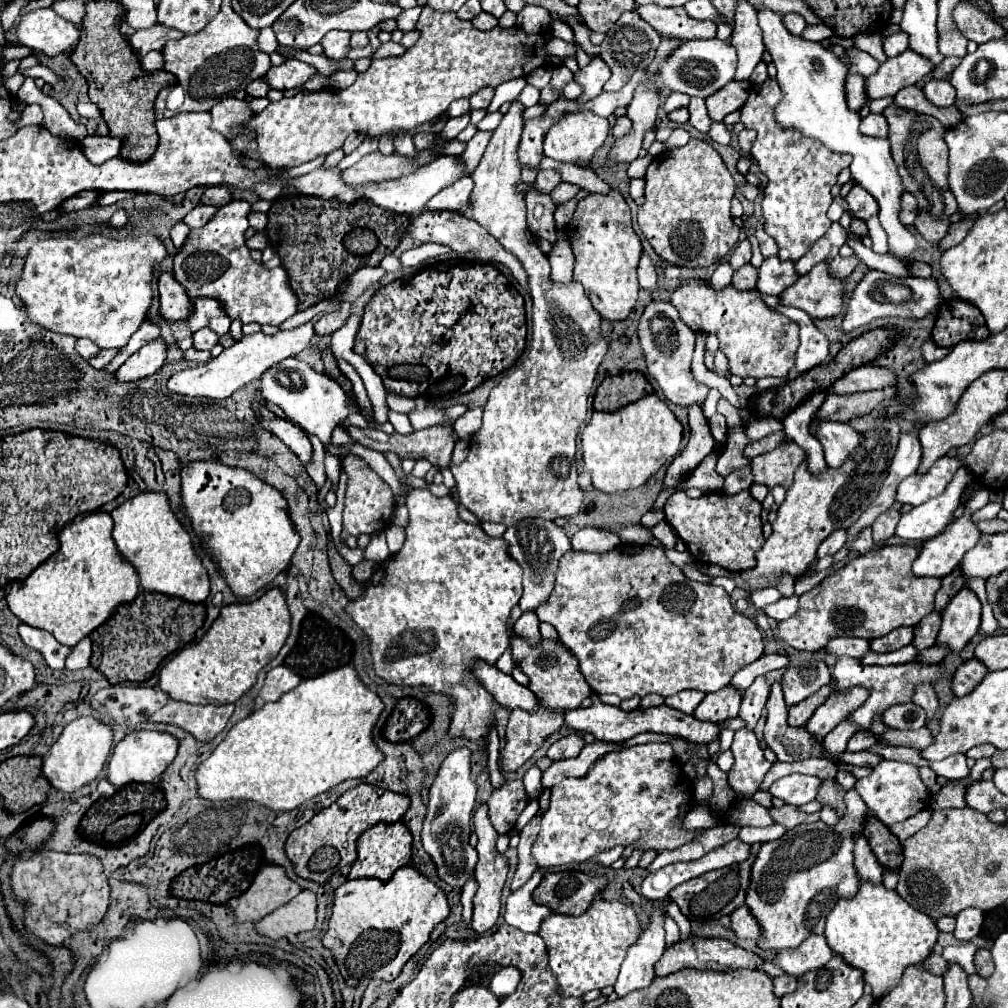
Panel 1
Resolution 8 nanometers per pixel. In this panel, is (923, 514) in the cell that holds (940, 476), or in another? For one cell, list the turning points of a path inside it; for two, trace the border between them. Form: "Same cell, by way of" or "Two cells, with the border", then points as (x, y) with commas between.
Two cells, with the border (912, 507), (924, 504), (927, 500), (942, 494), (953, 479), (955, 472), (963, 464)

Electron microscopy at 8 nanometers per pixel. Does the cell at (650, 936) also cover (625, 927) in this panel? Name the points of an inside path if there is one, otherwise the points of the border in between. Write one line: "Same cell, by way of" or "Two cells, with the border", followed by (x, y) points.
Two cells, with the border (613, 986), (617, 981), (621, 964), (629, 946), (636, 942), (636, 937), (639, 937), (641, 925)

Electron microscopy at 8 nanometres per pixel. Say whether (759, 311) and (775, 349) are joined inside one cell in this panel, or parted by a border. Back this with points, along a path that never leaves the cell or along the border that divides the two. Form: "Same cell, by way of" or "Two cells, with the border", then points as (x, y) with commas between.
Same cell, by way of (774, 344)

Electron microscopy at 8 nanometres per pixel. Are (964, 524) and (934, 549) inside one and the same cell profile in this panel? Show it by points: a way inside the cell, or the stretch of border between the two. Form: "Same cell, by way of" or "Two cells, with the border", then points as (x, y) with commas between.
Same cell, by way of (943, 550)

